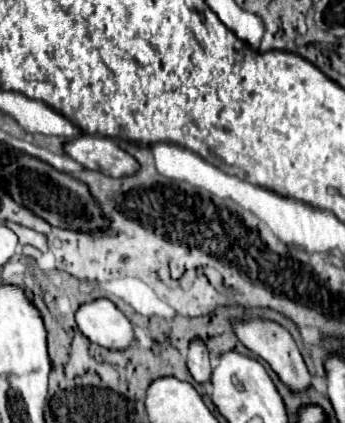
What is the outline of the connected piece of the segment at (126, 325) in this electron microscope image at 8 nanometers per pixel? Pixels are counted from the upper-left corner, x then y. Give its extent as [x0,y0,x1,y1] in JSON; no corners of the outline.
[75,298,133,350]

